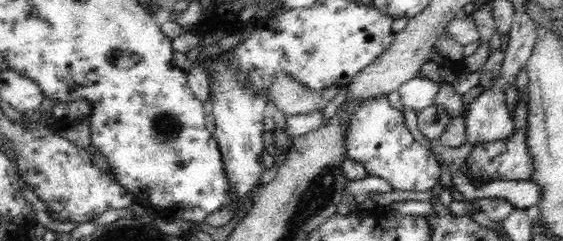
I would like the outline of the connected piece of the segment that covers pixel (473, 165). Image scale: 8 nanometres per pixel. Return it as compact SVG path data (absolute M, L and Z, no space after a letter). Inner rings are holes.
M521 85L518 94L517 105L515 106L513 116L515 122L514 134L507 139L496 144L486 144L476 146L474 150L467 156L465 163L469 166L473 177L482 176L484 179L490 181L495 180L515 180L515 181L528 181L533 173L534 161L529 153L526 134L528 134L528 119L527 119L527 92Z

